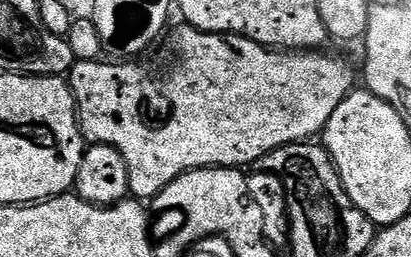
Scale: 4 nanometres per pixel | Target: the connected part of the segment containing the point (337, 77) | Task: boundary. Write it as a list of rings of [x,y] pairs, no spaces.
[[[180,25],[180,28],[172,35],[172,43],[180,54],[180,63],[173,65],[169,71],[159,75],[148,67],[135,67],[137,64],[132,61],[97,61],[82,60],[72,64],[70,74],[67,76],[69,87],[72,88],[72,96],[76,102],[76,117],[80,121],[80,131],[84,134],[89,144],[110,145],[122,153],[122,157],[128,166],[130,173],[130,195],[137,201],[151,201],[155,199],[170,181],[182,177],[191,171],[201,171],[203,167],[231,167],[233,169],[248,169],[256,164],[259,159],[266,157],[271,151],[277,151],[283,147],[289,147],[292,143],[312,141],[323,132],[324,126],[334,117],[334,109],[342,105],[342,101],[351,95],[358,75],[352,72],[352,67],[344,59],[336,55],[323,55],[325,52],[320,49],[311,51],[286,51],[283,49],[269,49],[247,39],[245,35],[219,35],[209,31],[199,31],[197,27]]]

